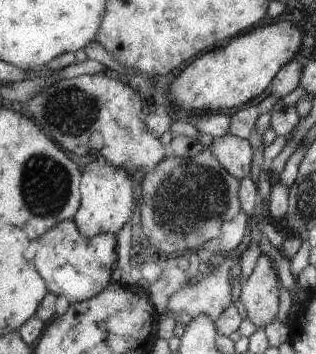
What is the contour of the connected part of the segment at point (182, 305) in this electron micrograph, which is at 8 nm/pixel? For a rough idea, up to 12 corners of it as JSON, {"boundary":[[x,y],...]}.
{"boundary":[[229,257],[170,296],[172,314],[215,322],[233,304]]}

